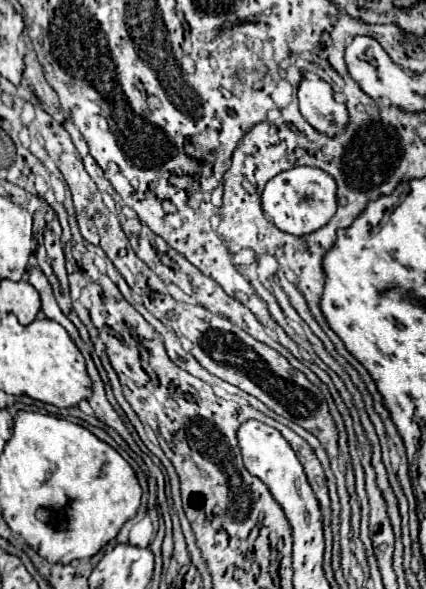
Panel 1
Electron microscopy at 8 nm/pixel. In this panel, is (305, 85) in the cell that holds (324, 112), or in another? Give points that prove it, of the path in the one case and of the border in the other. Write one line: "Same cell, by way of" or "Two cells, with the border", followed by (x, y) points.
Same cell, by way of (313, 99)

